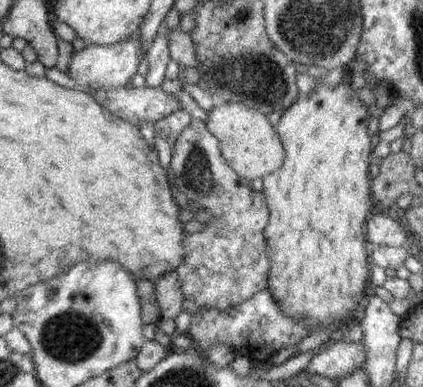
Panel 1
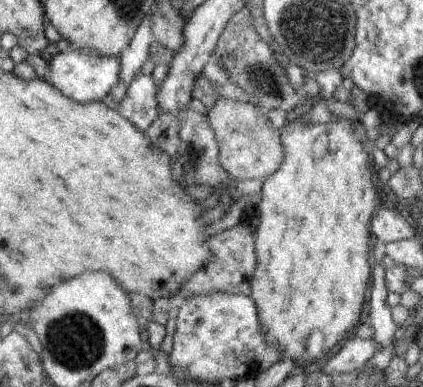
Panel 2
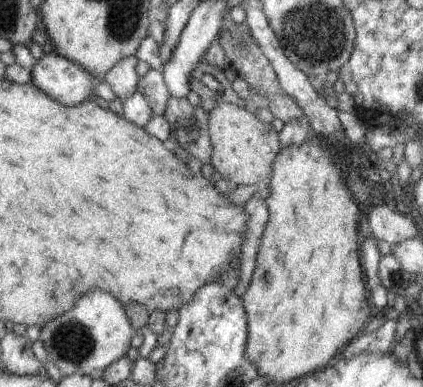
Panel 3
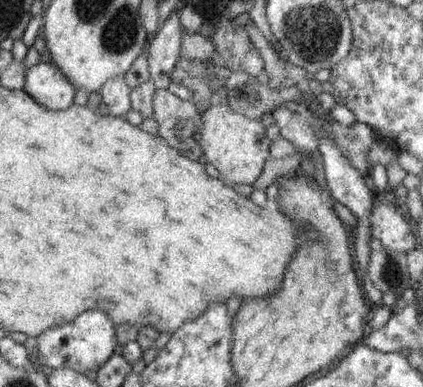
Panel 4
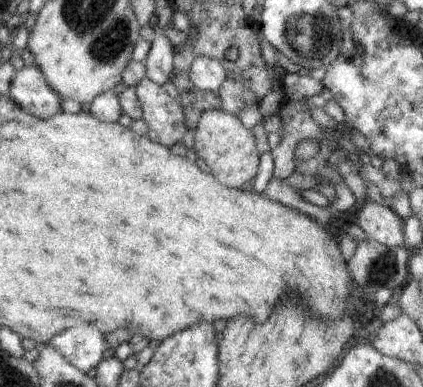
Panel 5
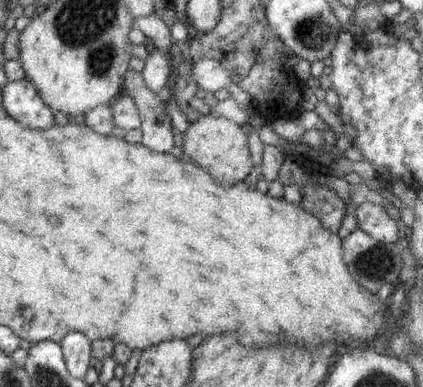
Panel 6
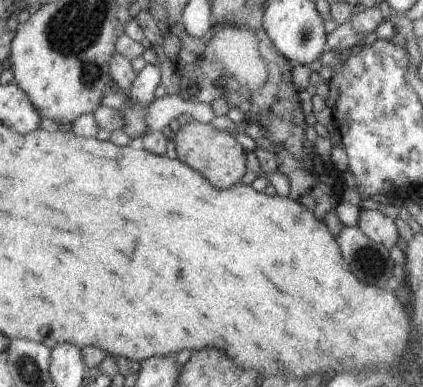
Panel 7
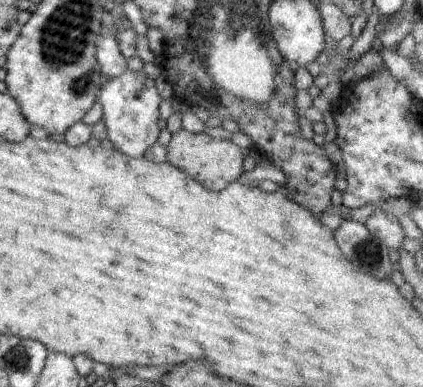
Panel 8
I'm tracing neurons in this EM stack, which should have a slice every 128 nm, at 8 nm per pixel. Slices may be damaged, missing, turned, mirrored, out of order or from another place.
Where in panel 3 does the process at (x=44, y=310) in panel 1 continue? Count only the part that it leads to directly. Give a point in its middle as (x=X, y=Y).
(x=94, y=333)

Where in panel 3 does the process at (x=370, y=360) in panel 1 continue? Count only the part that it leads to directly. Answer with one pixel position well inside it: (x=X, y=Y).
(x=371, y=256)

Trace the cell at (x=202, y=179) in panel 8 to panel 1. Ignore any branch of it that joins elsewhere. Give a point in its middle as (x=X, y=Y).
(x=249, y=144)

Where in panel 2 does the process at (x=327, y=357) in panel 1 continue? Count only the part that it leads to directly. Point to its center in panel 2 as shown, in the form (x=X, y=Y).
(x=356, y=353)

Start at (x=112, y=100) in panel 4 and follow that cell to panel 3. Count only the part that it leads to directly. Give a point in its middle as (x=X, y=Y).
(x=123, y=79)

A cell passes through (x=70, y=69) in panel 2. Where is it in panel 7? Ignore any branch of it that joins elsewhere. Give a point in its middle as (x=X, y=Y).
(x=10, y=104)

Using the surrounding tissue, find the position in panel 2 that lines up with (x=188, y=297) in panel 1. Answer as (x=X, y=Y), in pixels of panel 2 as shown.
(x=185, y=298)

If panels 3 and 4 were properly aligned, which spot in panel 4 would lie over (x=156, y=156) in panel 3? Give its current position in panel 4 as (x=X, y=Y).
(x=157, y=156)

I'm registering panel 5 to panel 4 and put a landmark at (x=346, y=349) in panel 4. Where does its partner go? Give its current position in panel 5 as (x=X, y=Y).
(x=345, y=348)

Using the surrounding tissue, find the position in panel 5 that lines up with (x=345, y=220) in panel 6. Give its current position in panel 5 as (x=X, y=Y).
(x=344, y=222)

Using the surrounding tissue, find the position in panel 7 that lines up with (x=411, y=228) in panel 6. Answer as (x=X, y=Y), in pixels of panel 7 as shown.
(x=411, y=232)

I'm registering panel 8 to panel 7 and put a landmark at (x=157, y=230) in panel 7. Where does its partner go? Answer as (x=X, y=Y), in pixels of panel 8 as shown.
(x=157, y=230)

